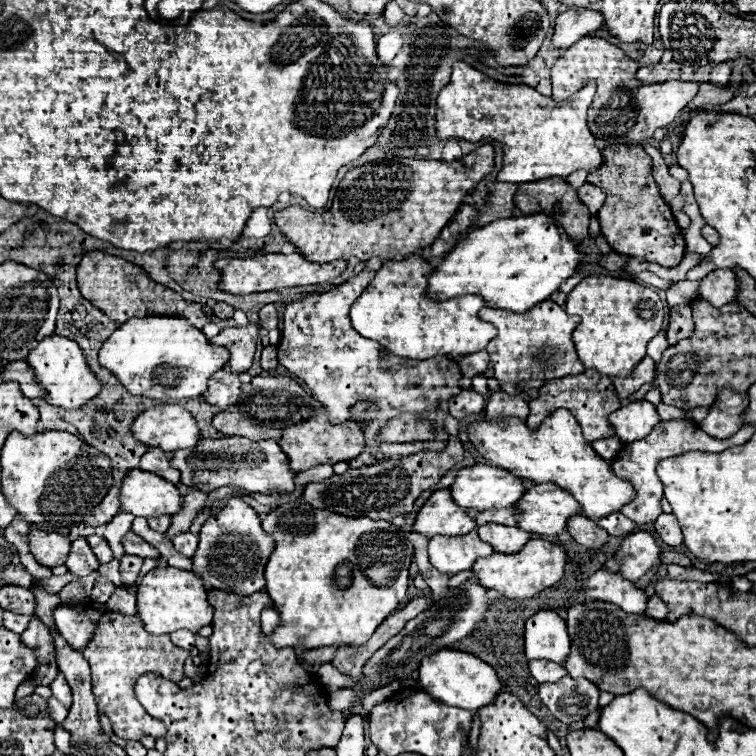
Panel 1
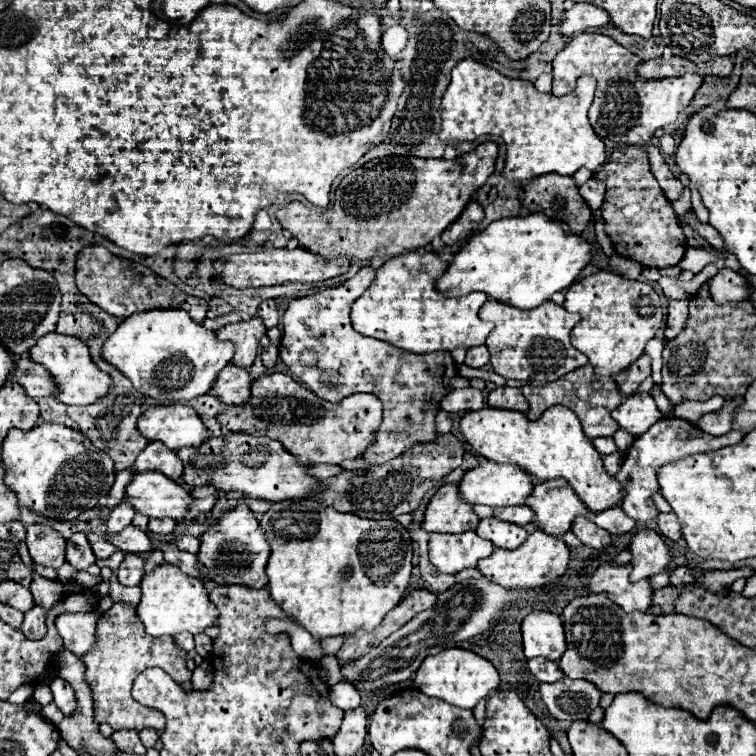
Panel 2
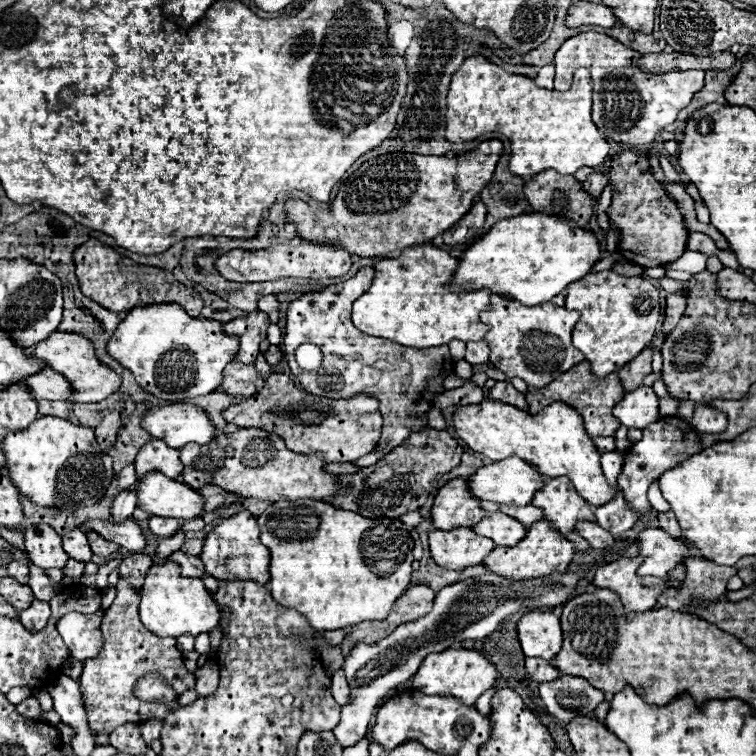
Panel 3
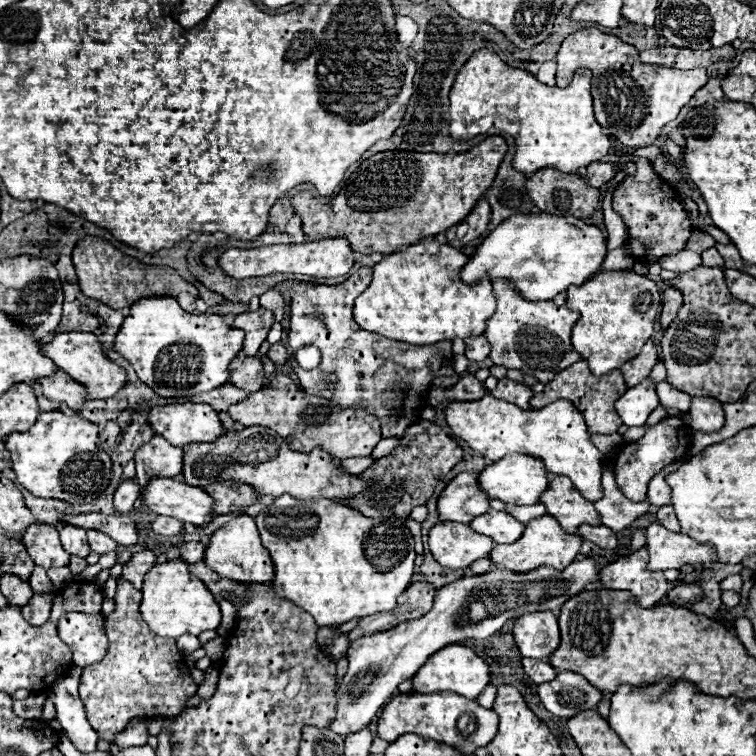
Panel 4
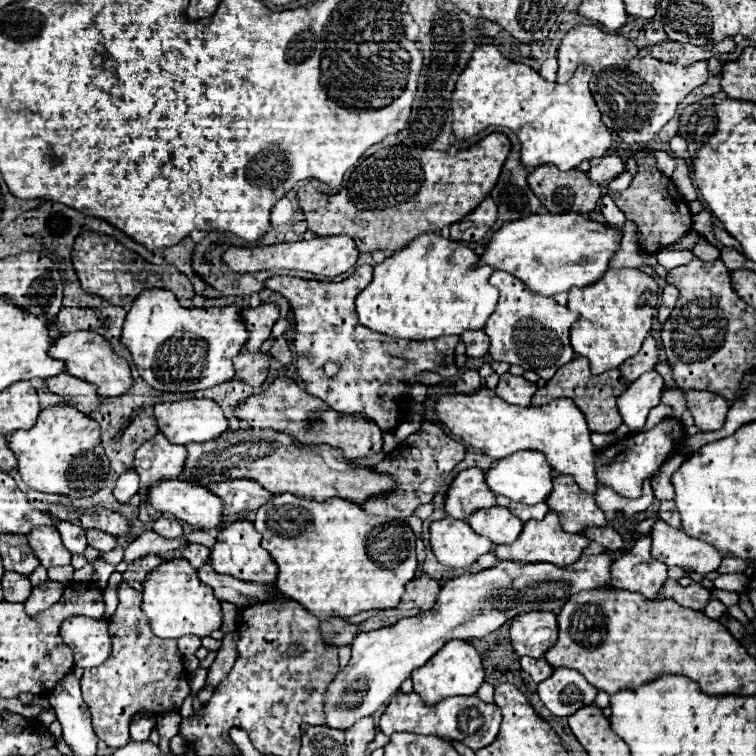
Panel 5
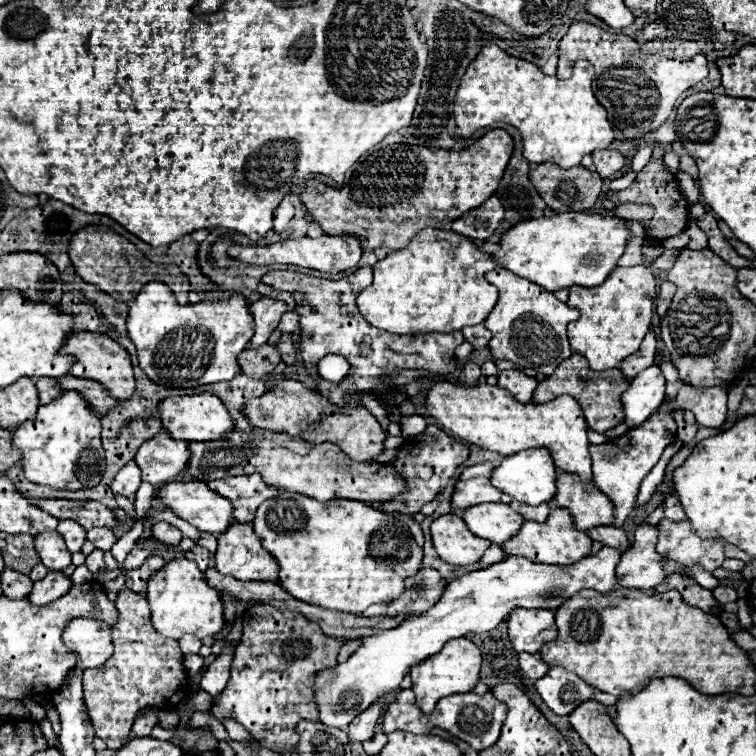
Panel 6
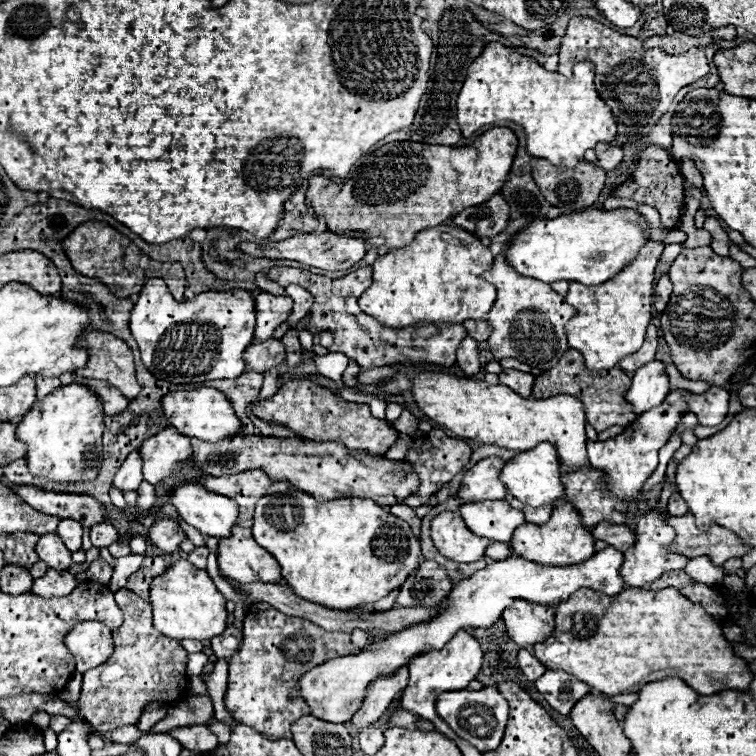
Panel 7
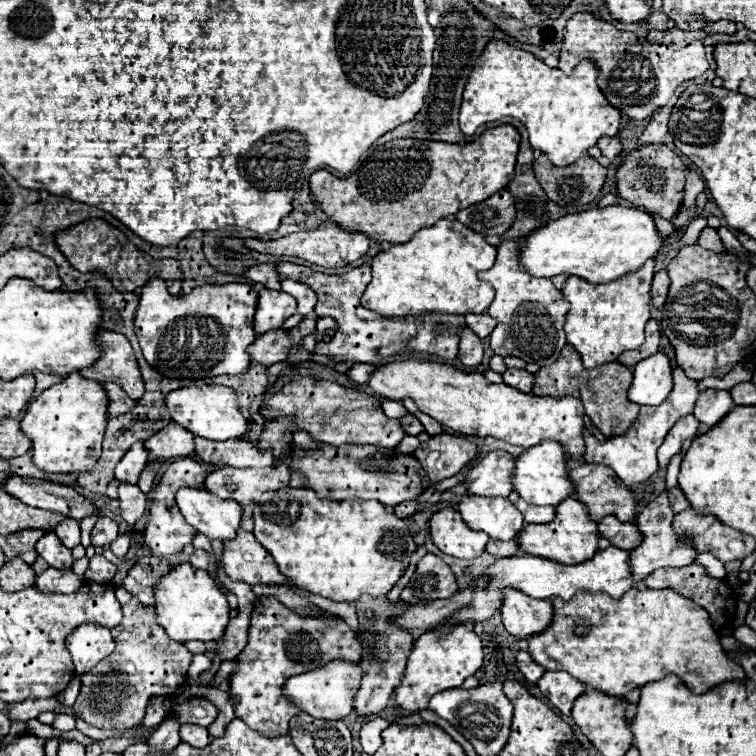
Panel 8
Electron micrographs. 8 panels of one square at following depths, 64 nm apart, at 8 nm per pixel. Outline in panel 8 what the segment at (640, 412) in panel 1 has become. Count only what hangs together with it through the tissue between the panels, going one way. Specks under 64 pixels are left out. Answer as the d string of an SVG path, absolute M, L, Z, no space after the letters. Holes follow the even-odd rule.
M654 354L634 366L634 382L628 400L640 406L662 404L672 390L672 366L666 354Z

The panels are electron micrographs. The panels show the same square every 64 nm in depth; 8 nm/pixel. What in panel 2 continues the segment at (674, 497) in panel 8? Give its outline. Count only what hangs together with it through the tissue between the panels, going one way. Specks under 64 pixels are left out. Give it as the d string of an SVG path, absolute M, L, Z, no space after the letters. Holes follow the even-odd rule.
M672 512L658 516L658 530L660 530L660 534L662 534L664 538L668 538L668 540L672 540L672 542L678 542L678 540L682 538L680 522L678 522L678 518L676 518Z

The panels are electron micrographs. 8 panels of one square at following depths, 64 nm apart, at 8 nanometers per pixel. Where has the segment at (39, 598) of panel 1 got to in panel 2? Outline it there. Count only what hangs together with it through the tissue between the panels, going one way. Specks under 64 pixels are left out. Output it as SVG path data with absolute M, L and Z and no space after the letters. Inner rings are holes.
M34 574L34 582L30 584L30 590L34 594L34 602L46 610L46 614L54 608L54 604L62 598L62 586L58 582L50 582L42 576Z

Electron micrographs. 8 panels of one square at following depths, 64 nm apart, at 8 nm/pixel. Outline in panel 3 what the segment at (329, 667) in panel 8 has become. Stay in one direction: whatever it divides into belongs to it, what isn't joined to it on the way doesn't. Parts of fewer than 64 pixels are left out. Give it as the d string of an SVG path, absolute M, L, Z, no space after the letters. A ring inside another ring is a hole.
M554 572L546 578L526 582L506 582L504 578L498 578L494 574L468 578L456 582L454 586L442 588L438 592L438 600L434 600L434 606L426 616L398 626L394 634L374 642L372 646L358 644L342 664L354 700L352 704L342 706L342 720L334 730L338 744L342 748L348 748L354 746L358 740L362 740L368 732L376 708L384 702L382 698L388 696L388 692L398 684L410 680L418 672L418 666L428 654L442 652L450 648L450 644L454 642L478 640L490 636L506 616L518 610L552 608L564 604L572 594L572 590L576 588L576 584L578 584L576 572L562 572L562 574Z

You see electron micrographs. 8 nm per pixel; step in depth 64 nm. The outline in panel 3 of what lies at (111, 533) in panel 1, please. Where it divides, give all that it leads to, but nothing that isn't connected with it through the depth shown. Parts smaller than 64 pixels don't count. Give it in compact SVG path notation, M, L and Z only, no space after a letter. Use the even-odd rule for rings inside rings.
M134 490L120 492L114 498L114 504L112 504L112 522L114 524L126 522L132 516L134 508L136 508L136 494L134 494Z

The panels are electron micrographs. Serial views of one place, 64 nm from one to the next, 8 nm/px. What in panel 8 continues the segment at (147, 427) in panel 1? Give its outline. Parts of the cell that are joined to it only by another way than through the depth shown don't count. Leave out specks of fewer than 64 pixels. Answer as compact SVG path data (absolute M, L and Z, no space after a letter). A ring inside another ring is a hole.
M226 386L180 388L176 392L170 392L164 402L166 402L166 408L170 412L172 422L180 424L184 430L192 432L194 436L200 436L206 440L224 442L228 438L240 438L240 436L244 436L246 426L248 426L244 416L238 412L236 394Z

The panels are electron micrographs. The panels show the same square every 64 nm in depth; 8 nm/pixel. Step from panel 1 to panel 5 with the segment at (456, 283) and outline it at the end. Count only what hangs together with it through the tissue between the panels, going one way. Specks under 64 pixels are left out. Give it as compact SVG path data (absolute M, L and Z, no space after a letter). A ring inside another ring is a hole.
M538 214L534 218L520 218L514 222L506 222L486 244L486 252L480 256L482 264L492 266L494 270L508 272L522 280L534 294L540 296L554 296L558 292L568 292L572 286L588 286L602 278L608 270L610 258L618 250L618 232L608 228L606 224L592 222L580 214Z

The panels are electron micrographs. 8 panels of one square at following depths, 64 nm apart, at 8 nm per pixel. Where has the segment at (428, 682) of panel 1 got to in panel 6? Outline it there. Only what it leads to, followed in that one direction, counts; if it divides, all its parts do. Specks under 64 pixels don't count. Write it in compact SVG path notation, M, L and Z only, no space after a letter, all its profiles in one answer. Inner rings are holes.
M456 638L456 640L446 642L446 646L438 654L410 668L412 692L416 694L416 704L422 708L422 712L430 714L440 698L470 692L480 680L480 664L482 664L482 654L478 646L470 642L468 638Z

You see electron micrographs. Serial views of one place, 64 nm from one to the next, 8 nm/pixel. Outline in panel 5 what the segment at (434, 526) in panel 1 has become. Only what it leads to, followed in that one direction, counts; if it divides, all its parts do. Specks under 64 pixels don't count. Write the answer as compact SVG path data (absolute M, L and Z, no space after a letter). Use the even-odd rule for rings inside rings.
M468 468L450 484L444 500L444 512L456 520L468 520L476 510L486 510L494 504L494 494L490 494L490 488L484 482L484 470Z

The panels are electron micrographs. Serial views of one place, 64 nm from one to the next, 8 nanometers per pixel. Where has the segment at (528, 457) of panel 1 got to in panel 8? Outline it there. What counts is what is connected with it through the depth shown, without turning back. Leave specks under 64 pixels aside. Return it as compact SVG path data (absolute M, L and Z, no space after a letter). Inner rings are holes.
M404 360L404 362L392 362L386 366L380 366L372 376L368 386L380 394L384 400L402 402L404 398L412 398L416 406L428 414L430 418L438 420L442 426L448 426L456 434L468 434L468 436L492 436L496 440L506 440L510 444L522 446L528 450L534 444L540 444L542 440L556 440L562 444L564 454L568 460L582 460L584 456L584 406L574 396L530 396L522 394L516 388L510 388L506 384L490 384L482 374L476 372L460 372L454 370L448 364L436 364L436 362L424 362L424 360Z

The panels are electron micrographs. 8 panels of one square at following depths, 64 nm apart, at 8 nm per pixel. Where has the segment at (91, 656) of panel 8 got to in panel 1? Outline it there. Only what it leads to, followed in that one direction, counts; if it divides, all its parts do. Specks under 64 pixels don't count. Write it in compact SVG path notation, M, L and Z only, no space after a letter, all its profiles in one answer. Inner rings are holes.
M64 604L54 608L56 628L74 650L82 650L94 636L94 624L86 616L86 612L72 610Z

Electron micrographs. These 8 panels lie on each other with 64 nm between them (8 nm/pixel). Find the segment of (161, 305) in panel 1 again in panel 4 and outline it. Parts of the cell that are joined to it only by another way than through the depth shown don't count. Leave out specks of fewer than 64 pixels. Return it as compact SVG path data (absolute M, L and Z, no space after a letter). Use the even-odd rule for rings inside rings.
M86 236L74 248L72 260L74 260L74 268L76 268L76 274L78 274L78 282L80 282L82 292L88 298L100 300L114 310L130 308L140 298L168 296L168 298L176 298L186 312L190 312L190 314L196 312L196 300L200 298L200 294L190 282L182 280L176 274L176 270L172 270L168 266L142 264L136 258L122 254L110 242L98 238L98 236Z

